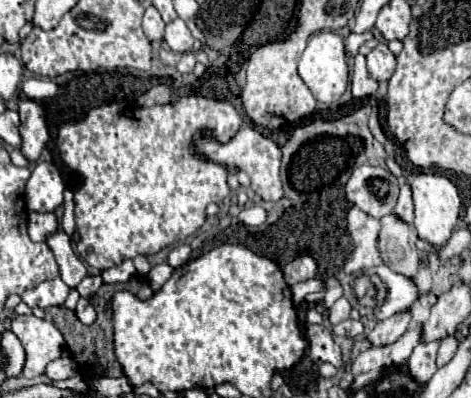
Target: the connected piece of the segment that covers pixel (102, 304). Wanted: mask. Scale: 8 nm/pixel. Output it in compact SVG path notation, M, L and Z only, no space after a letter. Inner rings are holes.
M139 278L139 280L129 282L129 284L125 284L125 286L111 286L111 284L105 284L105 286L101 286L101 290L91 298L93 308L97 310L97 320L95 320L91 326L86 326L81 323L79 329L77 329L76 322L78 322L78 319L74 311L64 306L53 306L45 310L47 318L49 318L50 314L53 324L55 324L57 330L63 334L63 338L65 338L65 342L67 342L67 348L69 348L73 360L77 360L79 370L81 370L83 374L89 374L89 370L91 370L93 366L101 364L101 366L105 366L105 376L113 376L113 378L123 376L123 368L121 368L121 364L117 362L117 358L115 358L115 348L113 348L113 310L111 310L111 298L113 298L113 294L115 294L117 290L123 290L123 288L125 288L125 290L131 290L131 292L135 292L135 294L139 294L143 300L147 300L147 298L153 294L151 288L149 288L147 278Z

